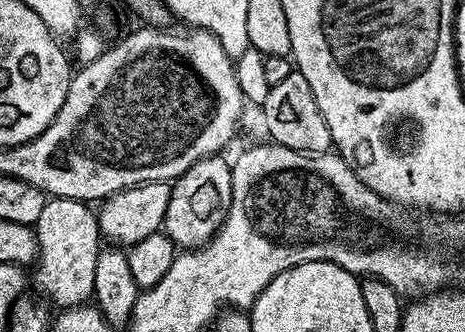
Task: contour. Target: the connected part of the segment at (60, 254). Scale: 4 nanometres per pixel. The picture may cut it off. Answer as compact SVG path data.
M51 197L33 228L39 244L39 255L33 265L35 285L44 294L39 293L52 306L59 305L55 307L84 304L95 292L97 255L101 252L96 210L85 201Z

